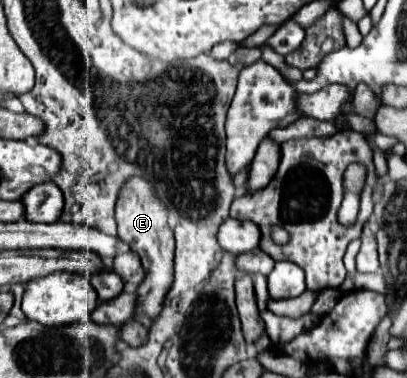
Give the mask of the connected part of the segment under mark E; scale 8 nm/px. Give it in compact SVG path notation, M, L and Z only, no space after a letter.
M128 177L120 187L118 203L116 203L116 223L118 237L130 245L134 253L140 255L148 277L138 287L138 319L146 325L160 313L164 293L172 283L174 269L174 233L168 225L168 209L160 201L154 185L144 177Z

